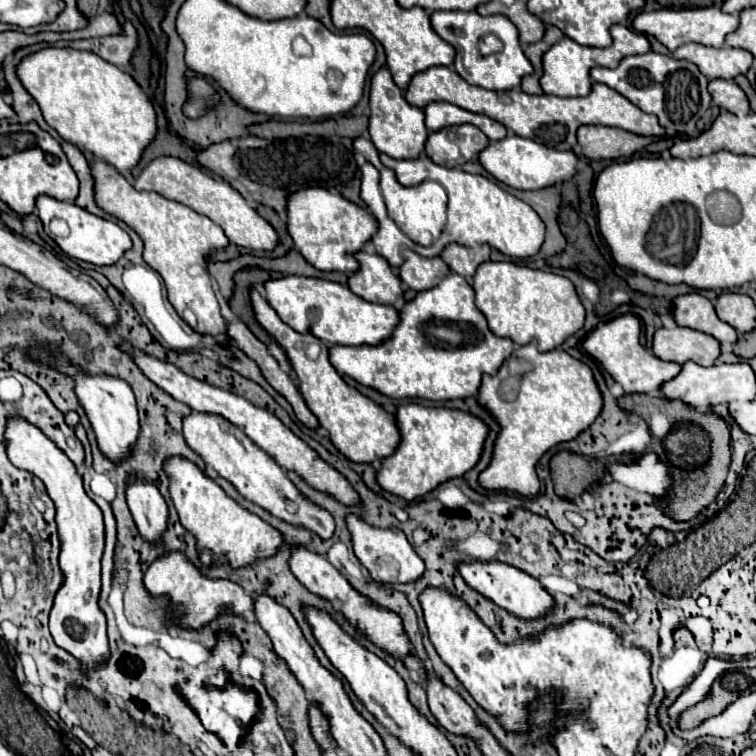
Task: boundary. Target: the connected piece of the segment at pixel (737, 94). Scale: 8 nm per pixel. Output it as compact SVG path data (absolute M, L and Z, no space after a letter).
M711 80L709 94L719 108L733 112L735 116L745 116L749 112L747 96L733 80Z

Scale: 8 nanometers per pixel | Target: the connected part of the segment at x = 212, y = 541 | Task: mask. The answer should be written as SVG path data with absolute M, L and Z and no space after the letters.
M173 456L165 462L165 472L171 480L169 492L181 526L197 540L197 554L201 564L229 564L229 568L245 568L245 564L253 564L253 560L261 560L261 556L273 556L273 552L285 544L285 538L279 530L241 508L193 462L181 456Z

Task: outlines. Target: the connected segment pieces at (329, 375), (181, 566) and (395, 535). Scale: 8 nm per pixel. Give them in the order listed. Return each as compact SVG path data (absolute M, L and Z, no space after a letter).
M251 286L251 290L249 290L249 300L251 300L257 322L285 350L289 364L299 378L299 392L301 392L307 408L317 416L319 426L323 426L329 432L329 440L333 442L333 446L353 462L369 464L369 462L391 456L399 444L399 430L397 430L395 418L391 414L387 414L381 406L371 402L367 396L363 396L359 390L345 384L345 380L331 366L331 362L327 358L327 346L325 344L323 344L319 358L309 360L305 354L307 346L311 342L319 344L319 340L311 334L299 334L293 328L289 328L285 322L281 322L281 318L267 304L267 300L257 292L255 286Z
M173 552L167 558L155 560L143 576L145 590L151 596L165 598L167 610L175 612L175 622L183 630L199 630L215 620L223 608L227 608L235 616L245 616L245 612L253 612L253 596L247 594L239 584L231 580L209 580L205 578L199 568L195 568L181 552Z
M347 516L347 528L353 536L353 550L359 562L369 570L371 578L379 584L407 584L419 580L425 572L425 562L417 556L413 546L407 542L405 534L397 528L373 528L359 516Z

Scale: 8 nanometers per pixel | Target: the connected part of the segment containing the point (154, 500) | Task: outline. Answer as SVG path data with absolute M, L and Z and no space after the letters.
M143 480L131 482L127 486L127 504L135 518L137 530L141 532L141 538L159 546L163 532L167 532L169 512L157 486Z

